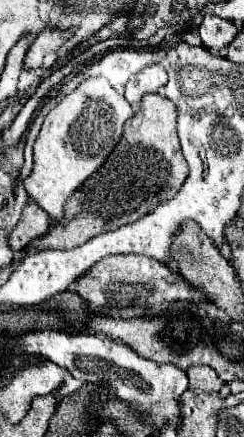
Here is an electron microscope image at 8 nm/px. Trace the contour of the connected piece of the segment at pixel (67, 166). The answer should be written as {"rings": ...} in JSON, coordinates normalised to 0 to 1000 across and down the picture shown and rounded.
{"rings":[[[361,176],[295,213],[279,213],[180,272],[139,323],[139,387],[90,414],[115,446],[213,497],[246,501],[262,460],[344,410],[402,391],[459,336],[492,323],[516,272],[549,263],[533,236],[426,181]]]}

